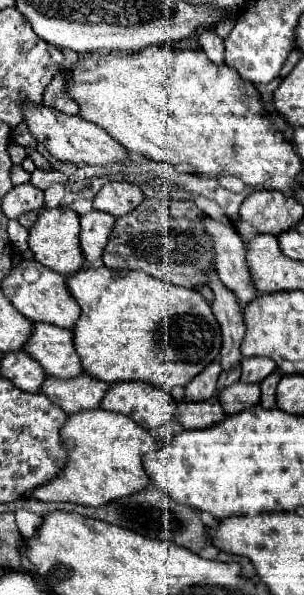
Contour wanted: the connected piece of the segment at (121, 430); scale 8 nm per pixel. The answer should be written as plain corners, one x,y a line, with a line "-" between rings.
104,409
70,415
60,435
62,443
68,449
68,465
54,481
32,491
32,497
38,501
72,501
78,505
98,507
108,505
118,497
138,493
150,483
150,477
146,475
142,465
142,457
148,451
156,451
162,447
130,417

